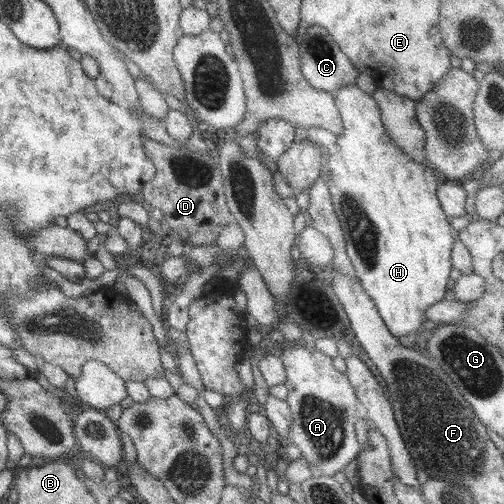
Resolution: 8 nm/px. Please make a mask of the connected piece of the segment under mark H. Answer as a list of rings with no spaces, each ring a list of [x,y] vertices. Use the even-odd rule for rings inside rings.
[[[350,84],[350,86],[344,86],[344,88],[338,88],[336,92],[332,93],[334,101],[336,102],[337,109],[339,110],[342,122],[343,131],[342,134],[337,135],[336,146],[337,152],[332,155],[327,153],[325,156],[325,163],[328,165],[329,180],[327,185],[335,215],[338,222],[342,227],[342,235],[344,235],[345,249],[354,267],[355,273],[362,288],[366,291],[366,294],[372,298],[382,320],[386,323],[388,330],[396,337],[414,335],[416,338],[420,338],[422,341],[423,329],[422,324],[427,321],[424,311],[437,302],[444,300],[444,294],[446,294],[446,288],[448,288],[448,279],[450,278],[450,272],[452,272],[451,263],[451,250],[452,245],[456,242],[456,233],[453,231],[452,225],[449,223],[449,216],[442,210],[437,197],[437,185],[440,182],[440,176],[434,173],[431,167],[420,164],[413,161],[405,152],[400,150],[398,145],[391,139],[388,134],[387,128],[381,119],[381,110],[376,105],[374,98],[371,95],[366,94],[356,85]]]

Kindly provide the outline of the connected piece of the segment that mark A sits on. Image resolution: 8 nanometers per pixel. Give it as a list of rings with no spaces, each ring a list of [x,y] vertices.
[[[306,346],[278,352],[285,365],[285,401],[292,417],[285,443],[296,446],[306,462],[316,466],[324,476],[334,477],[358,457],[361,448],[355,430],[362,408],[355,388],[345,373],[332,365],[330,355]]]

